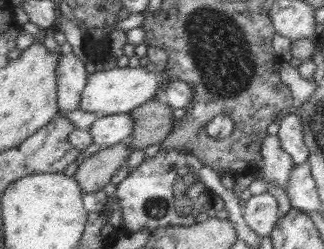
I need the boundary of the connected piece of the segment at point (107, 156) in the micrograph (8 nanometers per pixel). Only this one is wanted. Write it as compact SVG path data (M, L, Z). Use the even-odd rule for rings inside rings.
M125 143L102 148L100 151L85 158L73 175L83 192L92 193L103 189L110 182L114 172L125 165L134 148Z

